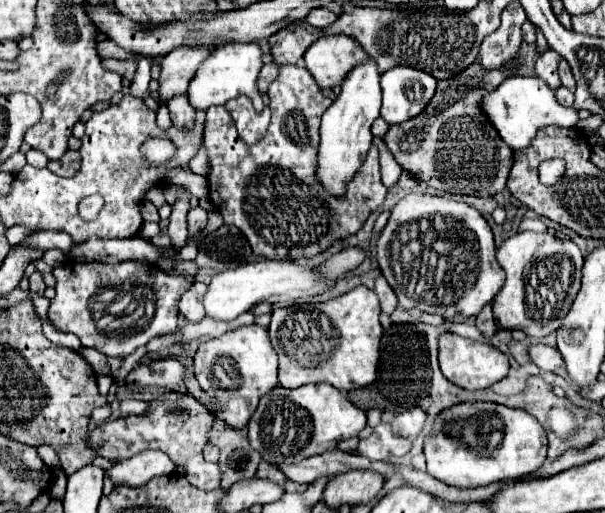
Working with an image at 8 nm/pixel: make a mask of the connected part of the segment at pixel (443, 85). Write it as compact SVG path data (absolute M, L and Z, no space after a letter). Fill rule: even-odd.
M512 58L502 68L486 70L476 60L458 76L440 80L428 106L412 120L390 126L382 138L394 160L408 174L428 182L440 194L472 194L484 198L502 192L514 164L514 150L500 138L480 102L512 76L518 62L518 58Z

